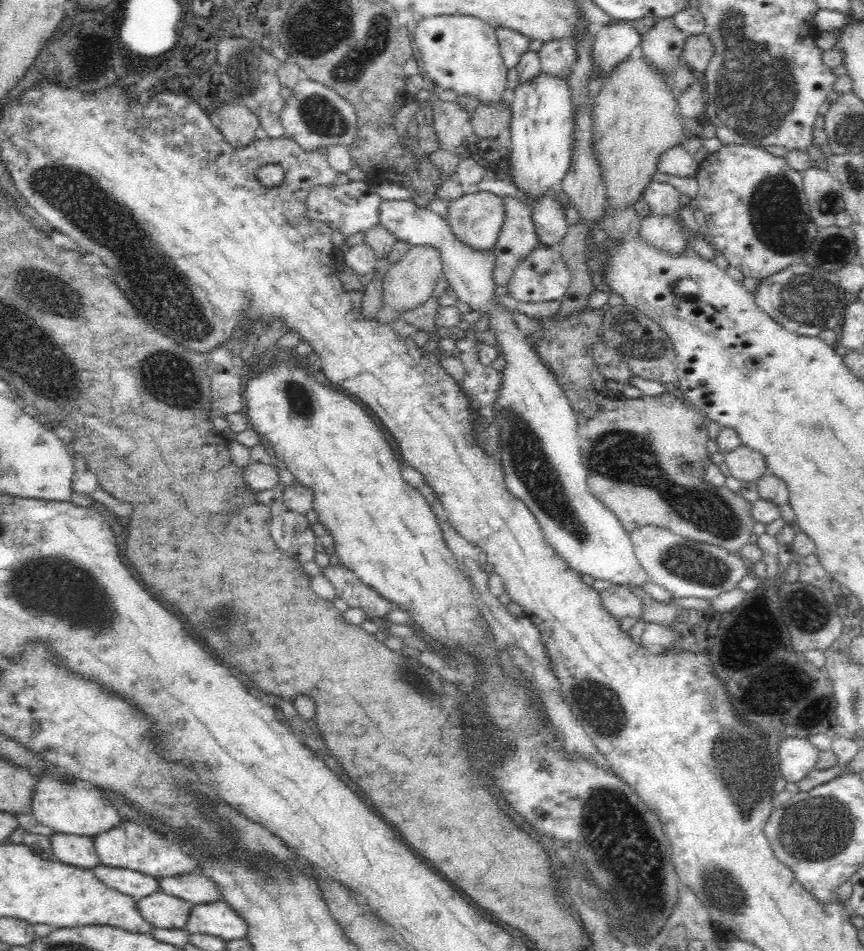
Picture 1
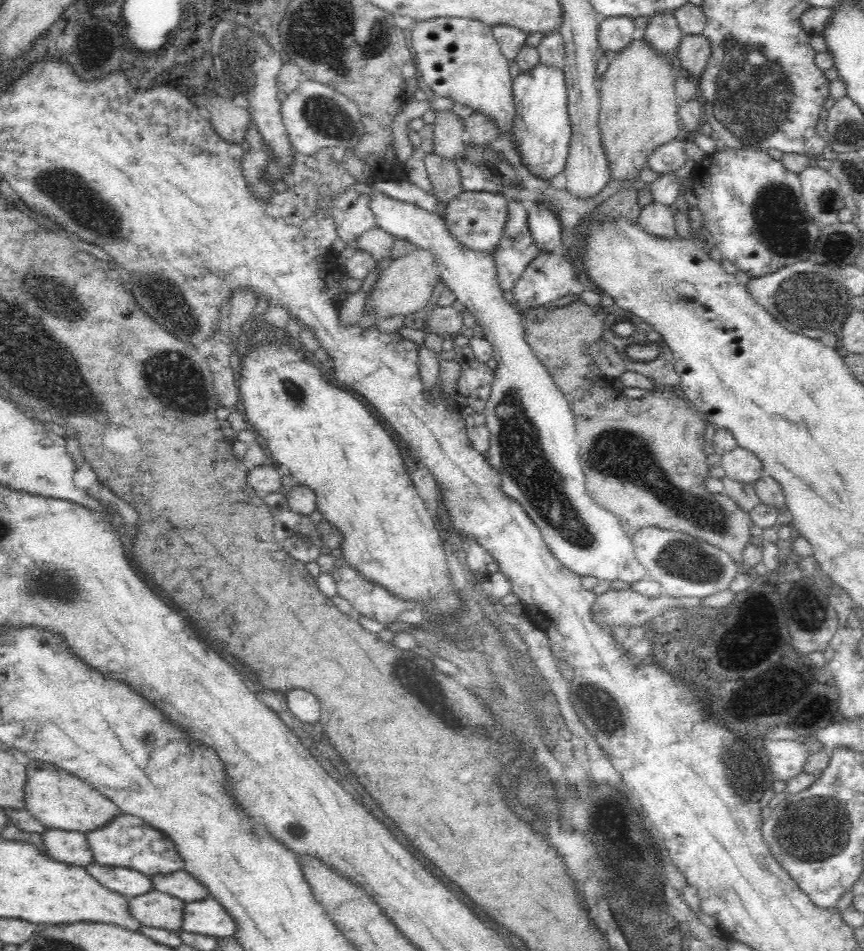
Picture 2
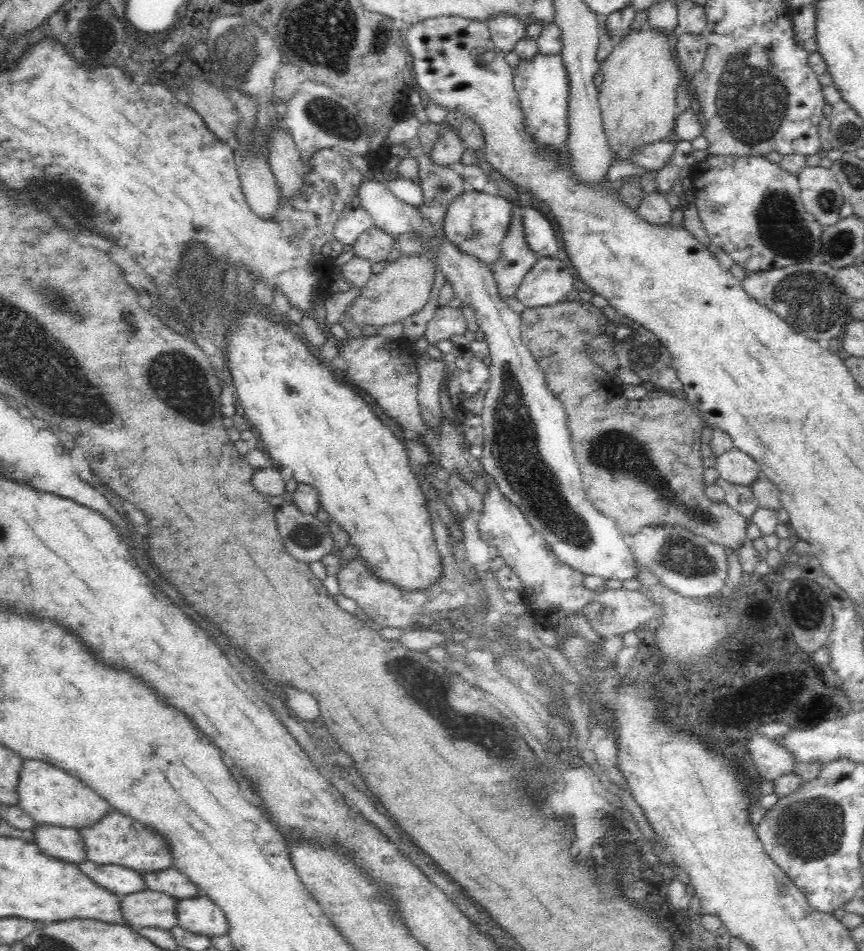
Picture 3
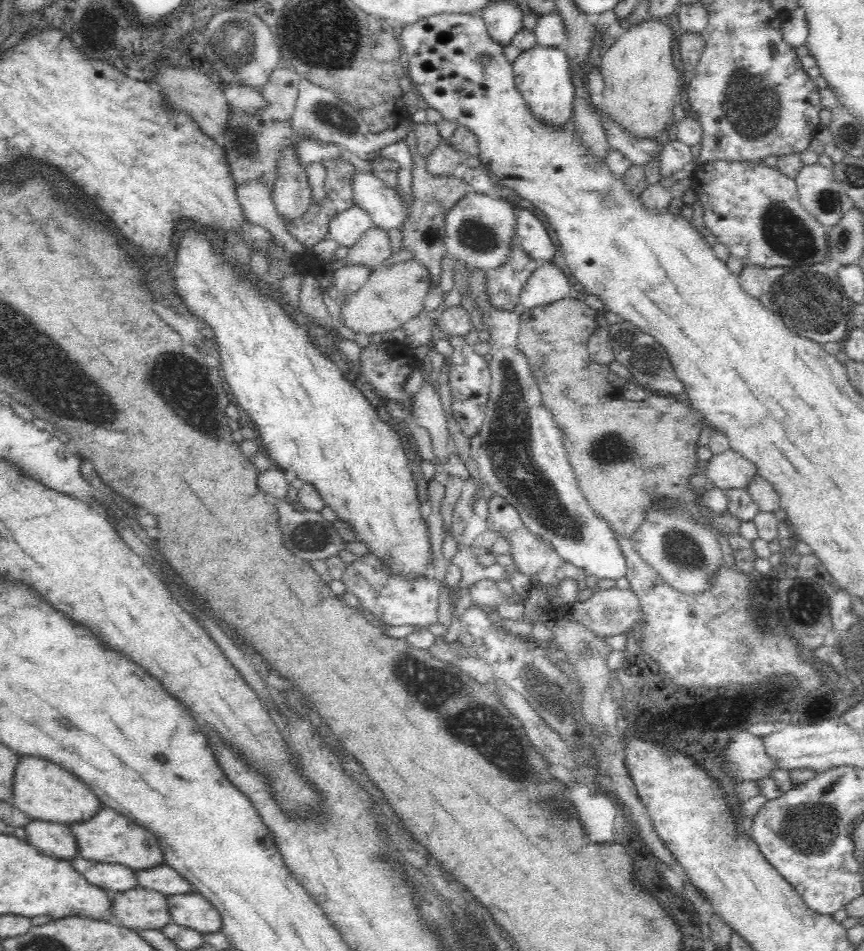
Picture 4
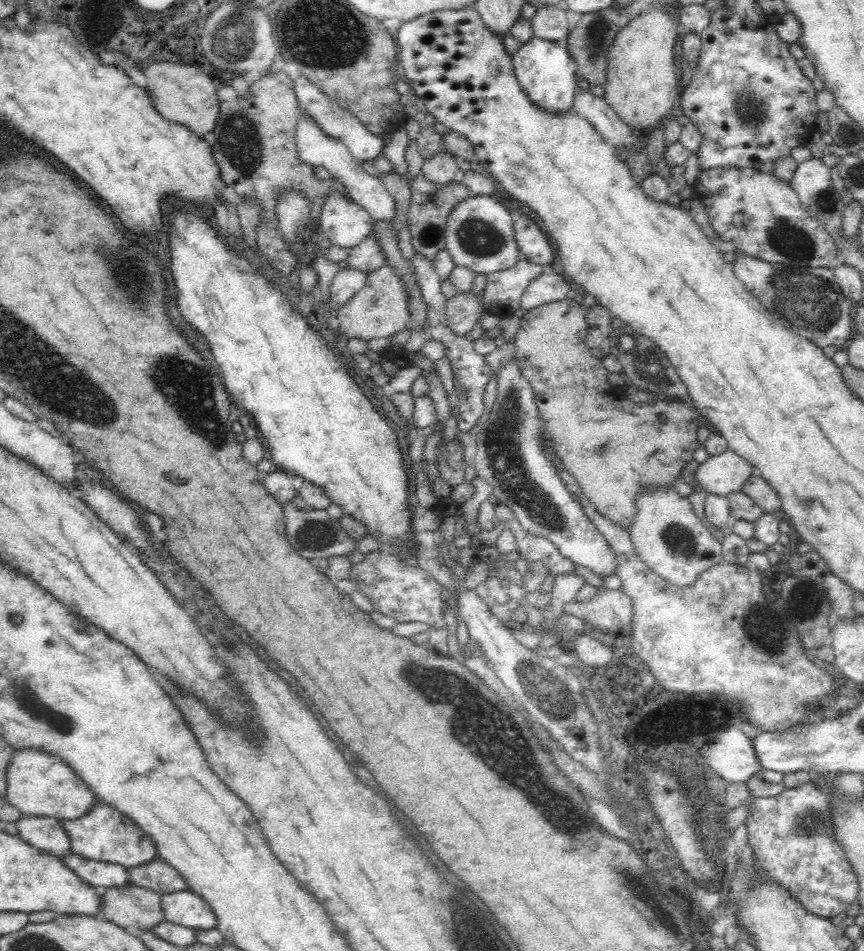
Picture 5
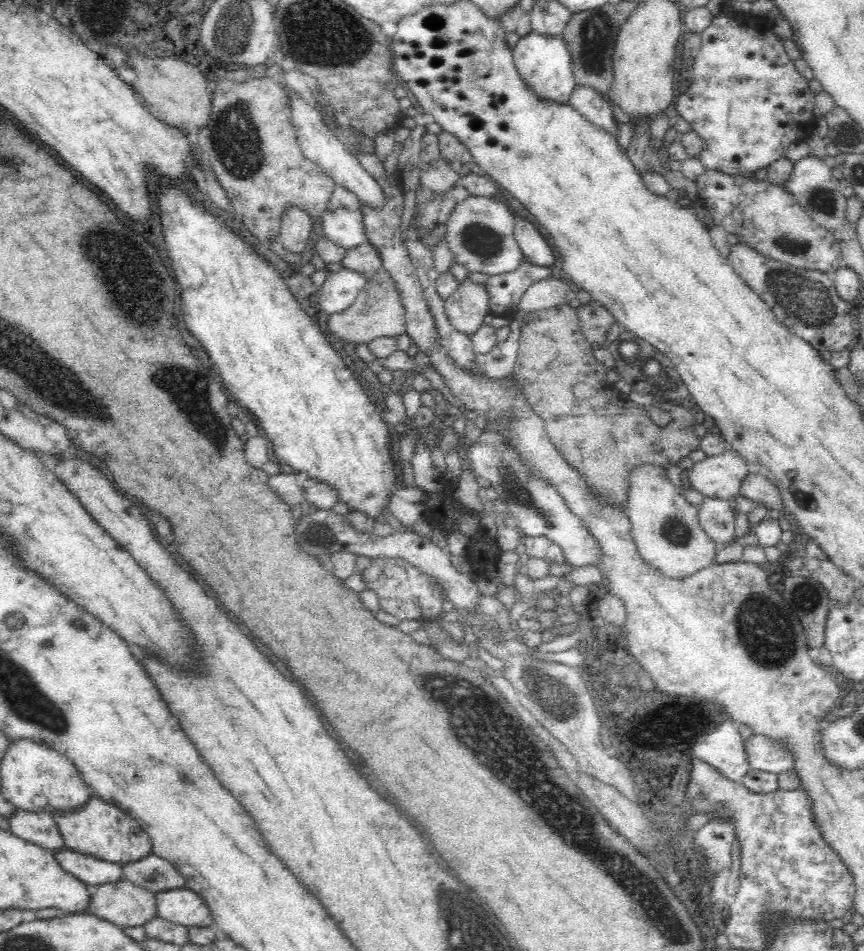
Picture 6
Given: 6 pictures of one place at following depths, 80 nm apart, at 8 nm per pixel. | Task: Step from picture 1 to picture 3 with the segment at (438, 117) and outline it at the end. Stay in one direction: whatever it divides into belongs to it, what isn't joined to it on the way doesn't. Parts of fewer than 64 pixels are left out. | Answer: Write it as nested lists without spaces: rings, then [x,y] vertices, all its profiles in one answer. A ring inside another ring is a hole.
[[[442,121],[439,124],[438,138],[431,150],[430,157],[438,165],[459,167],[465,145],[458,133],[458,124]]]

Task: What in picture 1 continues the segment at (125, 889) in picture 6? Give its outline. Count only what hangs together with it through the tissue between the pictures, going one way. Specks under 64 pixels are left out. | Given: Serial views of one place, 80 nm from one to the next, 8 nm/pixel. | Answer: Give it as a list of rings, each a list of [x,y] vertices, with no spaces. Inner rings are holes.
[[[160,890],[146,898],[138,899],[142,918],[155,928],[185,928],[195,904]]]

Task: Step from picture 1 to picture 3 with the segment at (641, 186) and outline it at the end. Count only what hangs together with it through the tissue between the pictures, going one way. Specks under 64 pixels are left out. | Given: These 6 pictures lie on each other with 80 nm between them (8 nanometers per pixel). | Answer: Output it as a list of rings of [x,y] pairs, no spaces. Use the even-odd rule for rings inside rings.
[[[648,28],[630,32],[601,64],[603,82],[598,100],[603,131],[616,162],[633,162],[634,154],[657,142],[674,139],[676,89],[685,82],[674,64],[671,45]]]

